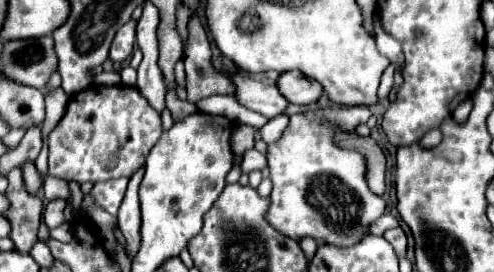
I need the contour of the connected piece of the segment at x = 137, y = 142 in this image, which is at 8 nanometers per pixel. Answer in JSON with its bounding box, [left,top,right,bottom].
[49,84,161,184]

